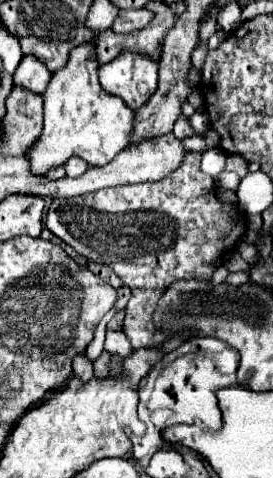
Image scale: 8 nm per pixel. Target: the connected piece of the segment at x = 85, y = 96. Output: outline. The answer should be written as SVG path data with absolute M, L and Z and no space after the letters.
M87 42L71 50L67 66L51 78L45 100L45 124L39 140L27 150L27 160L35 176L45 176L49 170L63 166L69 158L79 156L89 166L109 164L123 148L127 148L133 130L133 110L123 100L107 94L97 78L99 64L95 60L95 42Z

